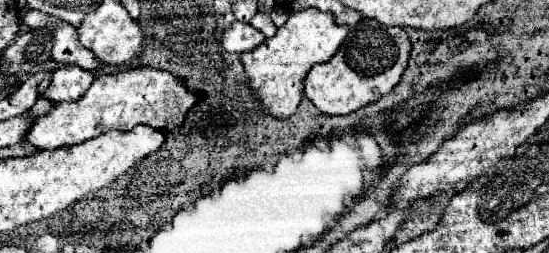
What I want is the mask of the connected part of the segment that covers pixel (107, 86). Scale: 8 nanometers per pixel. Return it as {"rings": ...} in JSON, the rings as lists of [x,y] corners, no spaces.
{"rings":[[[135,68],[119,74],[99,76],[91,88],[75,102],[53,104],[43,116],[33,116],[31,128],[25,140],[37,150],[55,150],[59,146],[81,144],[107,130],[131,130],[137,124],[151,126],[155,130],[171,130],[183,124],[187,110],[197,100],[197,94],[187,90],[183,82],[165,70]]]}

